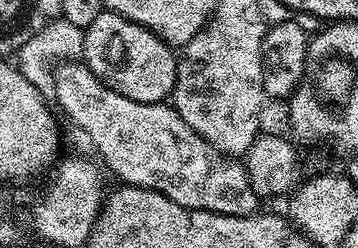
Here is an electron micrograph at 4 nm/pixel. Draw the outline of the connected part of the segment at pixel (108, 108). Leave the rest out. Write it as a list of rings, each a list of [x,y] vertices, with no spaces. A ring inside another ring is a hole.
[[[63,61],[55,67],[53,97],[59,101],[64,113],[87,134],[88,141],[95,146],[94,154],[110,174],[112,171],[119,178],[120,184],[153,189],[169,197],[169,201],[177,201],[177,205],[191,211],[254,215],[260,210],[260,197],[249,183],[249,173],[243,168],[242,162],[238,158],[212,150],[211,146],[182,120],[170,102],[129,101],[129,97],[121,97],[121,93],[106,87],[82,61]]]

